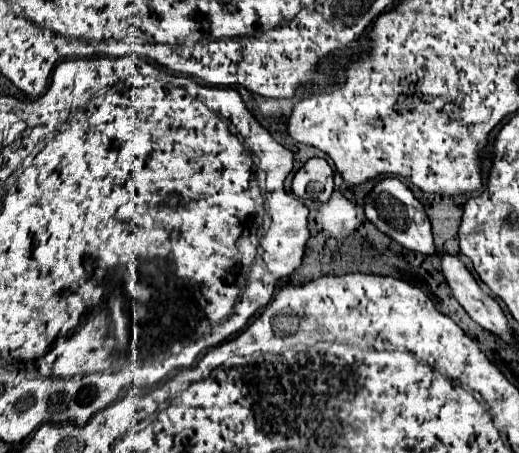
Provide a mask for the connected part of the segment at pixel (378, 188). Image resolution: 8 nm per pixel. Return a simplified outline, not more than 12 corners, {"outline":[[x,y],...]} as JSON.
{"outline":[[398,178],[368,192],[364,214],[414,252],[436,252],[430,220]]}

